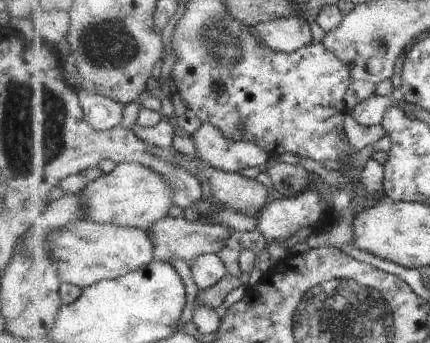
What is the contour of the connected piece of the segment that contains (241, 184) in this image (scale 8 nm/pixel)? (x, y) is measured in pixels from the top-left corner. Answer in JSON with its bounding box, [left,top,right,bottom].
[147,143,275,214]

